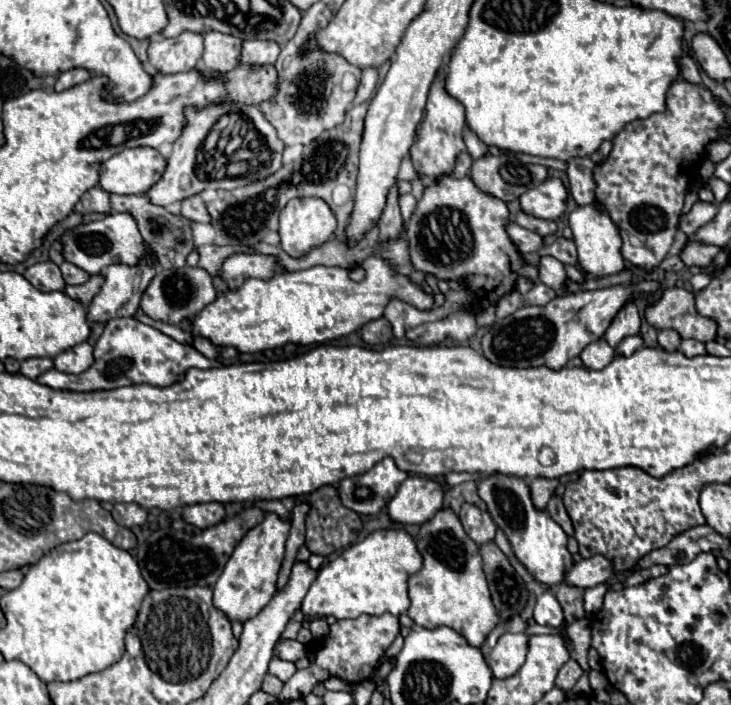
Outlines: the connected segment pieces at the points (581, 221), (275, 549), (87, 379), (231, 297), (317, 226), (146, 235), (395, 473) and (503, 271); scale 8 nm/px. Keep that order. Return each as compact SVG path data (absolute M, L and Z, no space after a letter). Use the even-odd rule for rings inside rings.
M600 204L578 206L574 212L570 212L568 222L574 234L574 244L578 248L578 260L586 278L610 276L624 270L624 258L620 254L622 238L620 238L618 226L612 222L610 214L604 208L600 208Z
M268 514L260 528L252 528L248 536L232 552L220 580L214 586L214 608L220 610L230 622L246 622L254 618L274 596L278 570L284 558L284 544L290 532L290 522Z
M114 318L106 324L102 336L94 346L94 364L74 376L58 372L56 368L40 374L36 380L44 386L56 390L92 392L92 390L114 390L130 384L152 384L152 386L172 386L180 382L190 368L214 368L222 366L218 360L208 360L194 346L180 344L170 336L162 334L154 326L146 326L134 318Z
M368 256L358 266L364 268L364 272L366 272L364 280L360 280L360 282L354 282L350 278L350 268L338 268L338 266L332 266L332 268L314 266L314 268L298 270L298 272L284 272L284 274L276 274L268 282L258 280L258 278L248 278L242 284L242 288L238 288L234 292L230 290L226 294L218 294L216 302L208 304L200 312L200 316L196 316L192 320L190 332L198 334L198 336L206 336L218 346L234 346L240 352L254 354L254 352L262 352L268 348L284 346L288 342L310 346L310 344L324 344L324 342L348 336L348 334L356 332L358 328L362 328L364 324L378 320L384 314L386 304L394 298L414 306L416 310L430 310L434 306L434 294L424 292L422 284L416 284L408 276L394 270L380 256Z
M294 198L280 212L280 246L286 254L300 258L314 246L324 244L336 230L336 218L322 198Z
M110 194L110 206L112 206L112 212L128 212L128 214L134 214L142 238L144 238L148 244L152 244L154 252L158 254L160 264L170 264L172 268L180 268L180 266L186 264L186 256L194 250L192 228L190 228L190 222L188 222L188 220L166 212L166 208L156 208L154 204L148 204L148 200L144 200L142 194L138 194L138 196L134 196L134 194L132 194L132 196ZM170 248L176 250L174 262L168 260L168 250L170 250Z
M382 458L372 470L344 478L340 488L340 498L344 506L358 514L378 514L394 498L398 486L408 478L392 458Z
M452 176L432 180L426 184L424 196L418 200L416 212L406 224L412 264L416 270L434 274L438 280L464 280L474 294L474 308L488 308L514 290L516 278L526 276L532 282L538 280L538 270L526 266L516 246L508 240L508 234L504 232L506 224L506 204L500 198L482 192L470 176L460 180Z

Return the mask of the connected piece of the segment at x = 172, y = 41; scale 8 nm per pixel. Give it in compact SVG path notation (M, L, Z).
M182 32L176 38L152 38L148 46L150 64L164 74L178 74L192 70L204 50L204 38L196 32Z

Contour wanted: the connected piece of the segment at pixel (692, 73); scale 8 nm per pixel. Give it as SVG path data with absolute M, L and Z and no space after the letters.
M684 54L684 56L680 58L680 66L682 66L682 78L684 78L684 80L688 80L688 82L692 82L692 84L698 84L698 86L706 88L704 82L702 82L702 76L700 76L698 64L696 64L690 56Z

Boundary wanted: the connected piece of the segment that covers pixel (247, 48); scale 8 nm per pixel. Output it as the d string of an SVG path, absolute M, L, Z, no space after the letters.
M248 40L242 48L244 64L274 64L280 54L280 44L272 40Z

